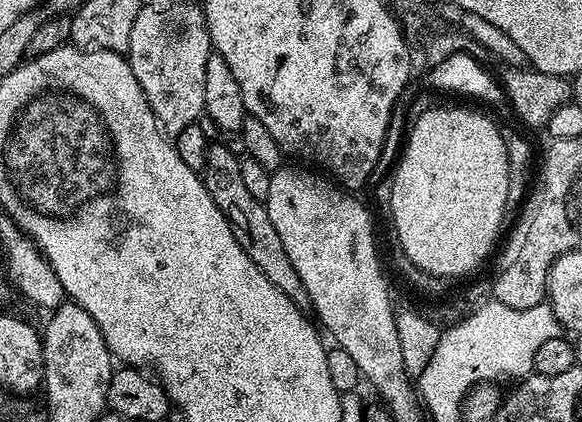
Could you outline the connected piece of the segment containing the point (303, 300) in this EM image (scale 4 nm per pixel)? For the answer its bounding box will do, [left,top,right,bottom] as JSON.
[201,144,311,311]

